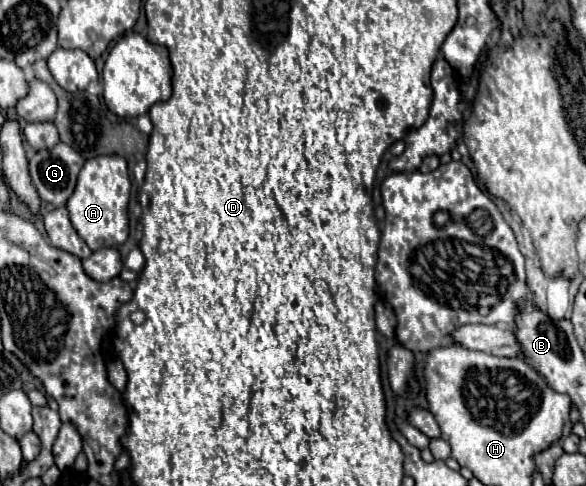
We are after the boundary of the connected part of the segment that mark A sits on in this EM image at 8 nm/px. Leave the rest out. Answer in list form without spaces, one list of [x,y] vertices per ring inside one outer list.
[[[101,155],[101,157],[89,159],[83,165],[79,179],[77,179],[75,193],[67,201],[67,209],[69,209],[73,227],[93,251],[101,247],[117,247],[127,241],[129,237],[129,217],[127,217],[129,193],[131,193],[131,179],[129,179],[127,161],[123,157]]]

